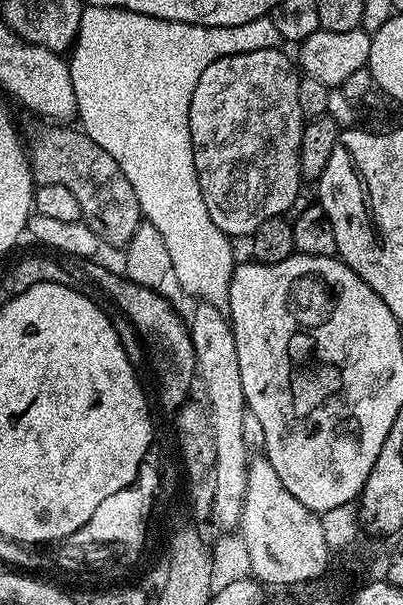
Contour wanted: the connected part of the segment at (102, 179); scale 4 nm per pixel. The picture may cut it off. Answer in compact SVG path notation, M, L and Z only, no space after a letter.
M46 121L38 124L28 135L28 154L30 171L35 184L64 185L76 196L82 214L81 222L96 233L96 237L106 246L125 248L126 243L136 233L139 223L143 222L142 210L136 201L128 177L120 173L120 165L92 141L86 132L70 125L51 125Z

